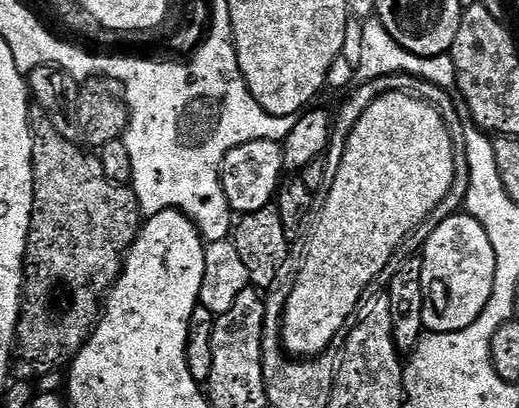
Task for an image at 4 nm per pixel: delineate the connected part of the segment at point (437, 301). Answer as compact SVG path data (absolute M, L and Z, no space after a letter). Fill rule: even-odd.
M464 211L454 213L453 216L438 224L434 234L427 239L423 252L420 254L420 259L421 286L423 287L423 323L425 324L425 329L431 333L454 333L455 331L463 331L463 327L475 323L475 319L479 319L483 307L487 307L487 299L491 299L491 287L495 287L495 247L491 247L491 239L487 239L487 231L482 225Z

